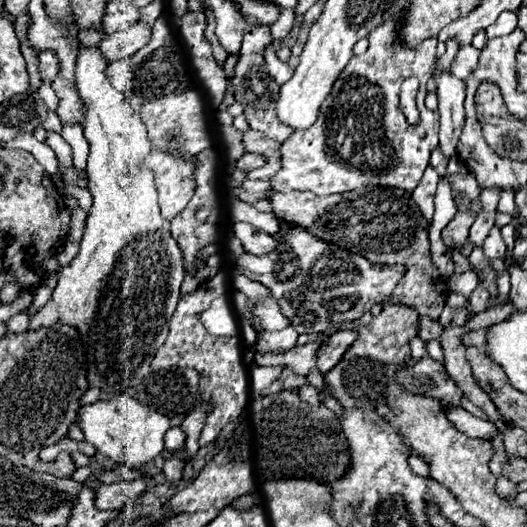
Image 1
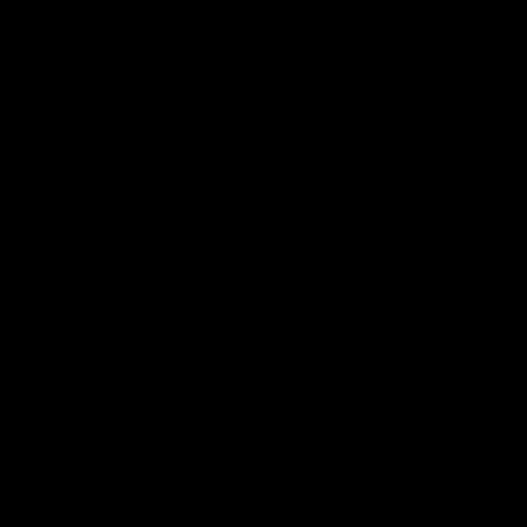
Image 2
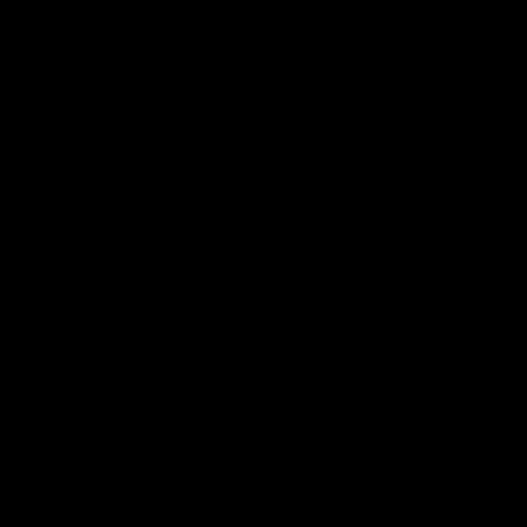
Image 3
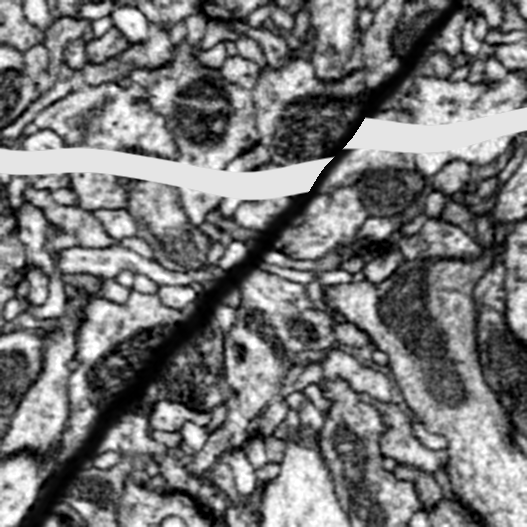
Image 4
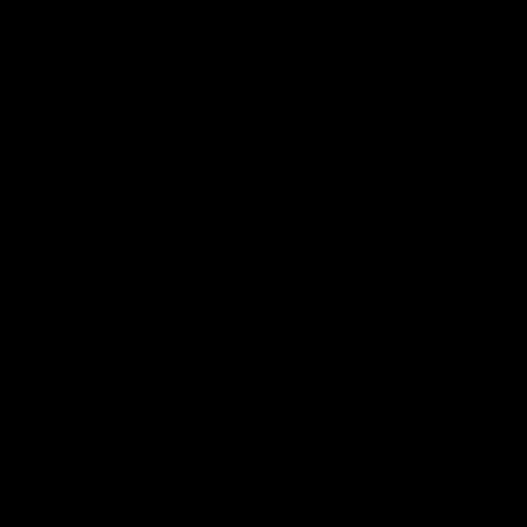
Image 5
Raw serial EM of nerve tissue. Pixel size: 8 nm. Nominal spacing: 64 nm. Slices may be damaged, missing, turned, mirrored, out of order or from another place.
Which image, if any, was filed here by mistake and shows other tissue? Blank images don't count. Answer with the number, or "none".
none

